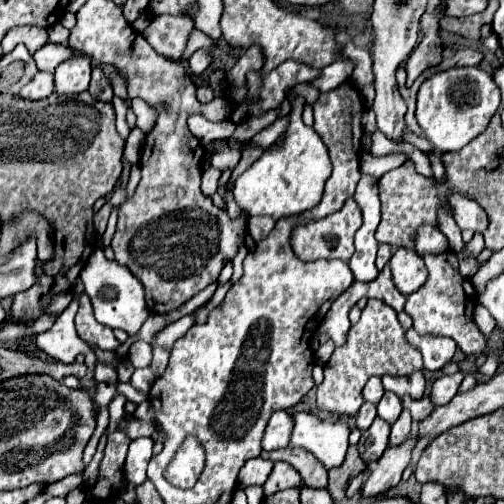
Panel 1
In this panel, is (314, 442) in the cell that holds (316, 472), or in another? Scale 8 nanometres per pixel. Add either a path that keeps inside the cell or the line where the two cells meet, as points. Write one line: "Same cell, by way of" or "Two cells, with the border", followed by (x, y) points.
Two cells, with the border (289, 445), (309, 450), (312, 455), (315, 455), (315, 458), (318, 458), (325, 465), (328, 471)

